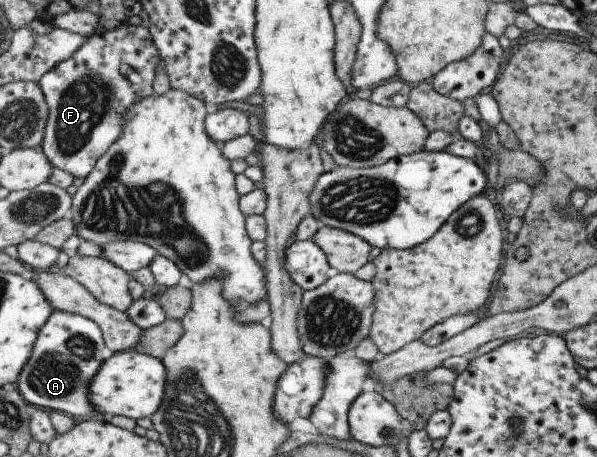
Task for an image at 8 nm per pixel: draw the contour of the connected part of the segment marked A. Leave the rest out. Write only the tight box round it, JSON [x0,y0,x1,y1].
[17,311,113,418]

